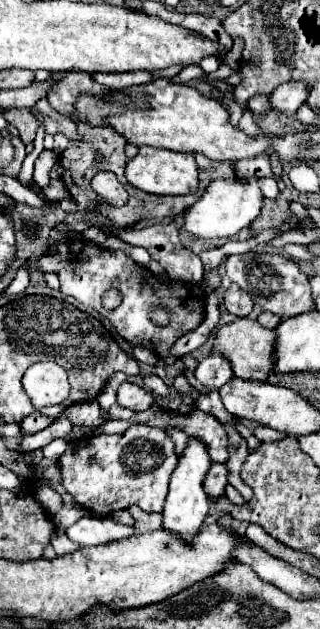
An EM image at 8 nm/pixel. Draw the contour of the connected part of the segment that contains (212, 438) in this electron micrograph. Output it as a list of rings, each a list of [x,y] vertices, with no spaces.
[[[194,409],[188,417],[178,417],[170,421],[154,419],[154,421],[148,421],[148,425],[180,427],[188,435],[198,435],[210,447],[210,457],[214,463],[224,463],[228,459],[228,433],[212,413],[202,413]]]

